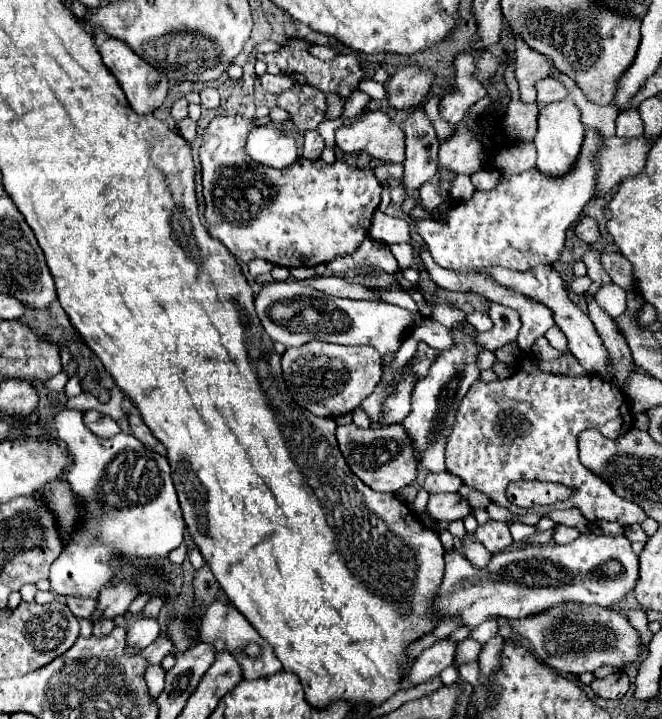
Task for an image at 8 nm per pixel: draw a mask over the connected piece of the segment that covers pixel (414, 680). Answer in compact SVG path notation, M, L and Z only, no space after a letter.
M442 638L430 648L426 648L414 662L414 668L410 670L408 682L410 684L422 684L434 676L438 676L446 666L452 664L456 652L456 640Z

